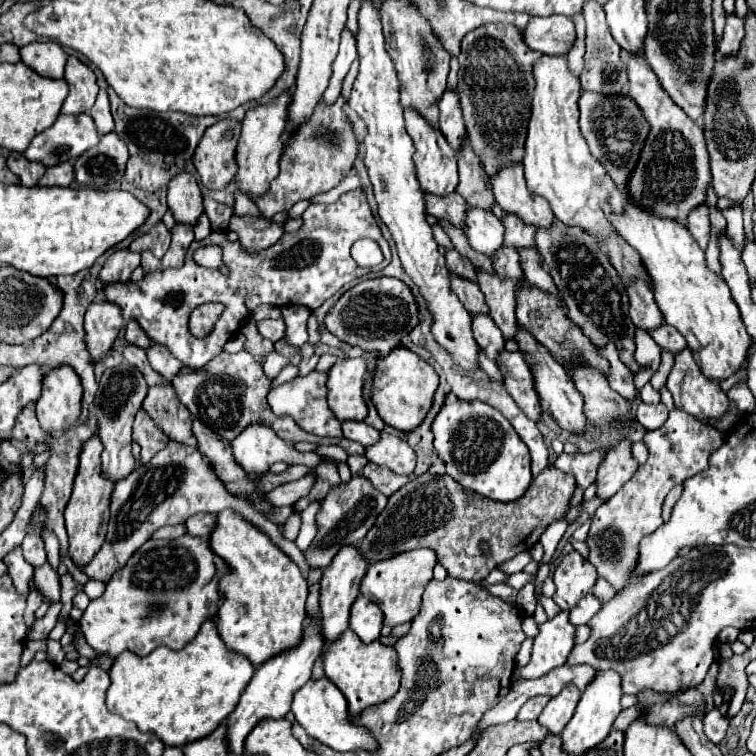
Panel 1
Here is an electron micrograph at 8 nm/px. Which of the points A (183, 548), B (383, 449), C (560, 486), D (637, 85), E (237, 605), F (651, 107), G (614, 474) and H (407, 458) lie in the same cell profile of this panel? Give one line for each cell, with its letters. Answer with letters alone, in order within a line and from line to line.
A
B H
C
D F
E
G

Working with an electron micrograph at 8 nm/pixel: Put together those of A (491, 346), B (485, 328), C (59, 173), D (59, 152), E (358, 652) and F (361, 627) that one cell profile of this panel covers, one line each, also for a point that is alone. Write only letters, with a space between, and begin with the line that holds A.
A B
C
D
E
F

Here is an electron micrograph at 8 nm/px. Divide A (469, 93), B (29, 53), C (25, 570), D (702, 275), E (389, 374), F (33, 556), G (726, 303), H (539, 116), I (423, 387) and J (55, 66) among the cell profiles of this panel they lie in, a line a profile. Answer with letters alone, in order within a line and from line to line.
A
B J
C
D G
E I
F
H

